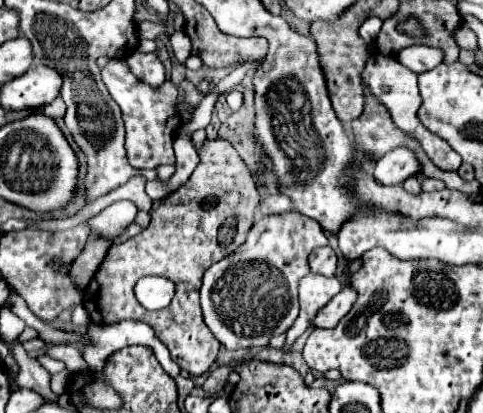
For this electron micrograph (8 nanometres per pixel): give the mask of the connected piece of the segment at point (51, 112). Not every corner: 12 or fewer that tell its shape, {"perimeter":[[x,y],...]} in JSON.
{"perimeter":[[58,97],[42,113],[60,119],[66,113],[64,101]]}

